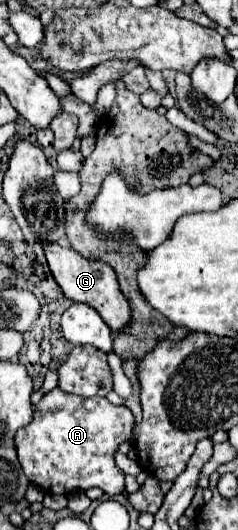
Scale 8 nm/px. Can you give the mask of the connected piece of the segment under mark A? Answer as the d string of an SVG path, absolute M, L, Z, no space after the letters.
M58 387L44 397L34 407L34 419L30 425L22 427L16 433L16 451L18 461L24 469L24 475L32 485L42 487L46 493L62 493L70 495L74 491L84 491L88 487L100 487L106 495L124 493L124 473L114 463L114 451L120 443L130 441L134 427L134 415L126 407L112 405L106 397L84 399L80 395L64 393Z

